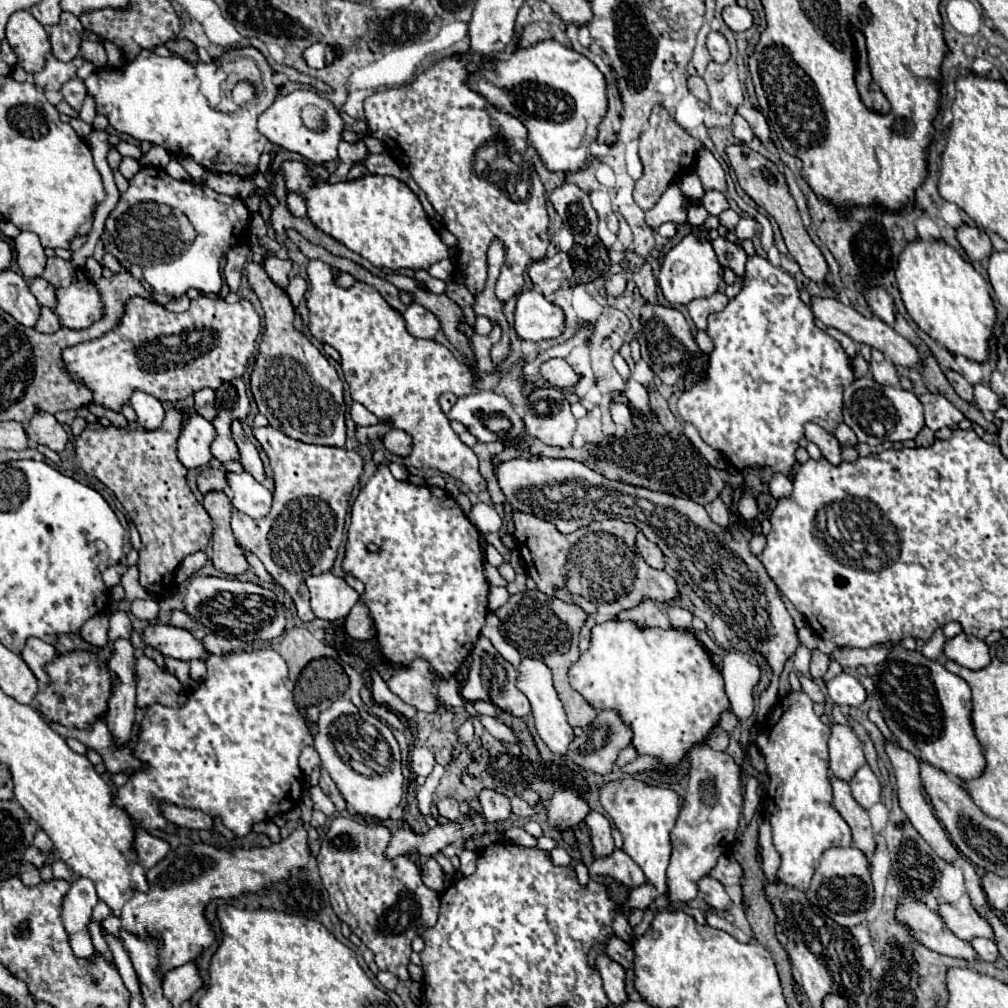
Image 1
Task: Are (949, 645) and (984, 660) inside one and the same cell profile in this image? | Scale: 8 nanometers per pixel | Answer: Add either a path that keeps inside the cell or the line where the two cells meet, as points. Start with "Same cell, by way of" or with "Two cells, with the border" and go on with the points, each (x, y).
Same cell, by way of (970, 661)

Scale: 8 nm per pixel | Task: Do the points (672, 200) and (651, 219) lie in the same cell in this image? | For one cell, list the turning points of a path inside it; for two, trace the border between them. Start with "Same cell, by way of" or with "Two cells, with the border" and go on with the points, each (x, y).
Same cell, by way of (661, 208)

